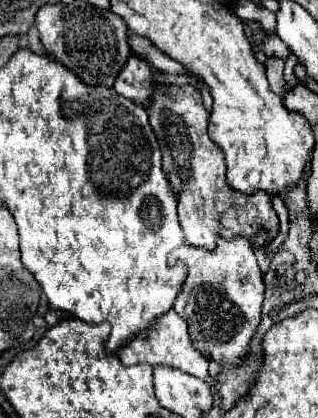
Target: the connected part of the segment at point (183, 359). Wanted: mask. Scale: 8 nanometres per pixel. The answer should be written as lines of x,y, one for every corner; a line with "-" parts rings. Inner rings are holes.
169,310
169,312
161,314
161,316
157,316
149,324
149,328
145,328
137,336
133,336
127,344
123,344
119,348
119,352
117,352
117,358
125,366
133,366
133,364
139,364
139,362
147,362
151,366
165,364
165,366
189,372
189,374
193,374
193,376
197,376
201,380
205,380
209,376
209,372
207,372
207,358
193,348
191,338
189,338
189,330
187,330
187,322
181,320
181,316
175,314
175,310

